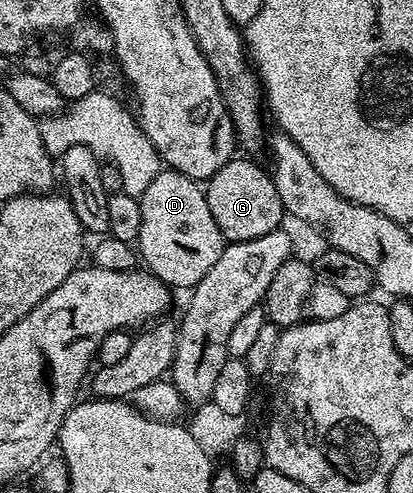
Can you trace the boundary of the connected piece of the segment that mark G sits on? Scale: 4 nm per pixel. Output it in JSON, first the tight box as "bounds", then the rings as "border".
{"bounds":[205,157,285,243],"border":[[[233,157],[213,177],[206,180],[205,190],[209,201],[209,213],[213,213],[213,221],[217,221],[217,229],[221,229],[227,243],[253,241],[257,237],[265,237],[265,233],[280,230],[285,212],[281,205],[281,197],[277,197],[277,185],[272,181],[266,166],[258,167],[254,158]]]}

